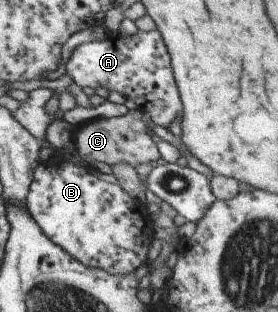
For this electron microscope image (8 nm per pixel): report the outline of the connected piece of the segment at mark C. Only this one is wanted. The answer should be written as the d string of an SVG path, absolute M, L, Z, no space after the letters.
M130 109L126 114L113 119L95 118L75 125L75 151L87 164L103 169L111 169L117 164L129 164L139 167L141 163L151 165L160 158L157 144L149 133L147 124L143 121L142 111Z

